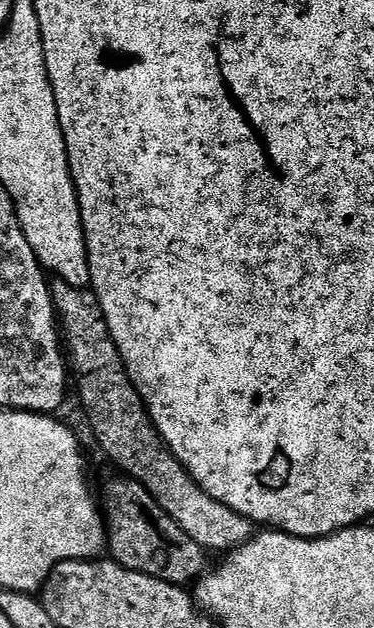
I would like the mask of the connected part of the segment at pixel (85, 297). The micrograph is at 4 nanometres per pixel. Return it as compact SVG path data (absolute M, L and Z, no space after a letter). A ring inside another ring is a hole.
M54 279L50 283L50 296L54 298L54 309L58 316L61 334L64 336L65 346L68 348L69 358L72 360L72 379L78 382L78 395L82 398L82 407L86 410L86 415L90 418L90 427L94 430L94 439L102 446L102 451L118 467L123 467L125 474L131 479L144 485L152 497L163 509L169 513L200 545L203 551L213 553L213 551L222 551L229 553L235 551L237 547L242 547L249 539L254 538L256 534L255 524L250 522L248 517L236 513L228 505L216 501L202 488L195 479L187 473L186 467L170 451L170 446L164 442L162 435L158 432L158 426L150 418L150 413L146 402L140 397L140 393L134 387L133 381L128 377L124 361L116 349L114 339L110 335L110 330L104 317L104 309L100 301L94 295L93 290L85 287L73 287L68 285L62 279Z

